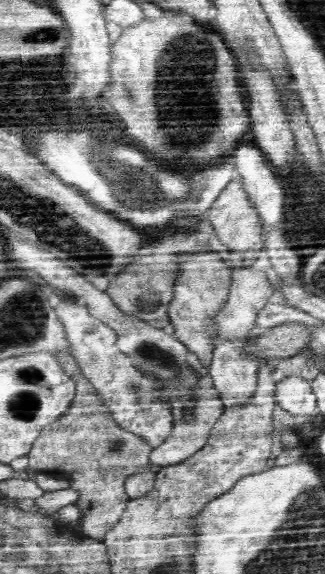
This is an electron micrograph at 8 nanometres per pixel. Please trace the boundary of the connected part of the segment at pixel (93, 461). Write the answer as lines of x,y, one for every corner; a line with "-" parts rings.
56,352
53,356
75,381
75,396
64,415
40,431
38,439
27,454
28,467
36,473
49,473
71,481
68,489
79,492
74,504
79,505
80,532
90,539
102,542
105,533
120,521
130,501
125,491
126,479
130,475
146,471
157,473
152,469
156,466
150,464
150,453
154,448
148,447
139,435
121,429
113,421
113,415
108,413
99,395
76,369
76,361
72,355

